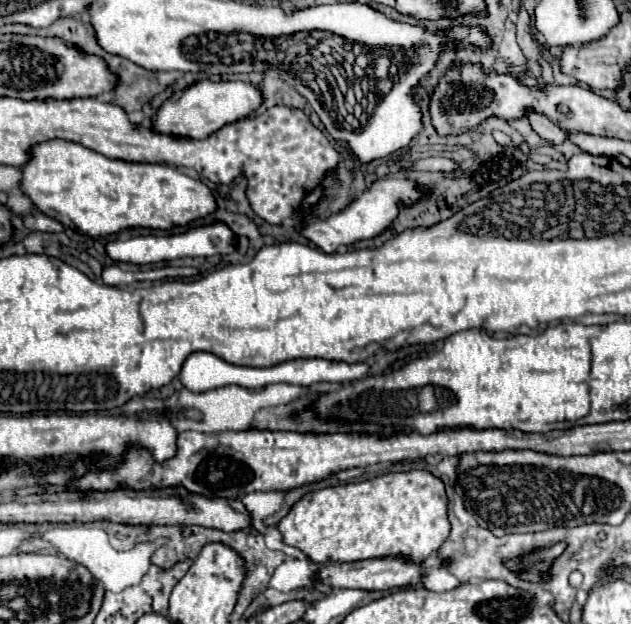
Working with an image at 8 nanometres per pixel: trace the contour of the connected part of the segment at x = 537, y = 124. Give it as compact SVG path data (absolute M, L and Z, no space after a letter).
M530 112L528 120L530 120L532 128L538 132L538 136L544 138L546 142L558 146L558 144L562 144L564 140L568 140L568 132L562 130L562 128L558 128L556 124L552 124L546 116L538 116L536 112Z

